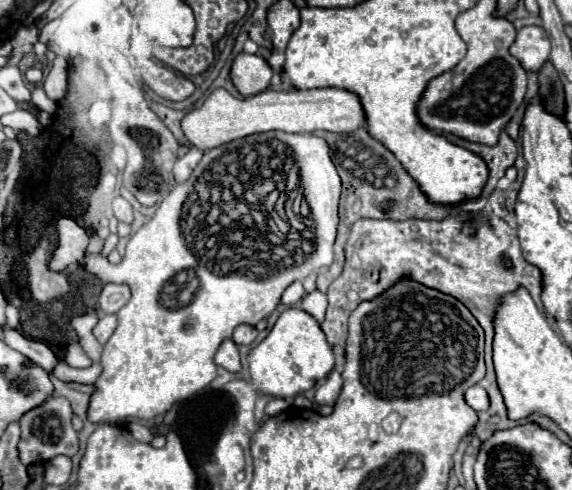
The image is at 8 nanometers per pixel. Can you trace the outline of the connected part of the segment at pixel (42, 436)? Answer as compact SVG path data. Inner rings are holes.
M48 397L42 405L34 407L32 411L24 413L20 417L20 427L22 427L22 439L18 443L18 459L24 465L32 463L44 463L50 461L56 455L66 455L72 457L78 451L78 433L72 427L72 407L70 401L64 397Z

